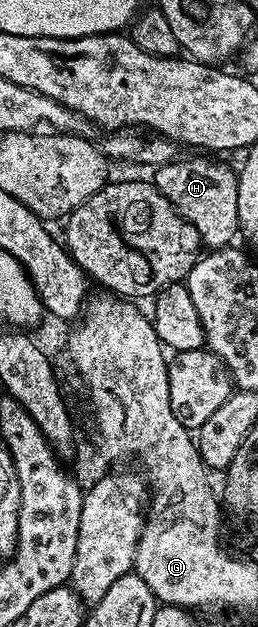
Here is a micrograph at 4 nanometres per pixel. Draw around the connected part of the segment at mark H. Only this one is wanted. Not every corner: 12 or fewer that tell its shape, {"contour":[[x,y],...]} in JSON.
{"contour":[[214,155],[179,156],[152,184],[203,246],[239,236],[240,177]]}

